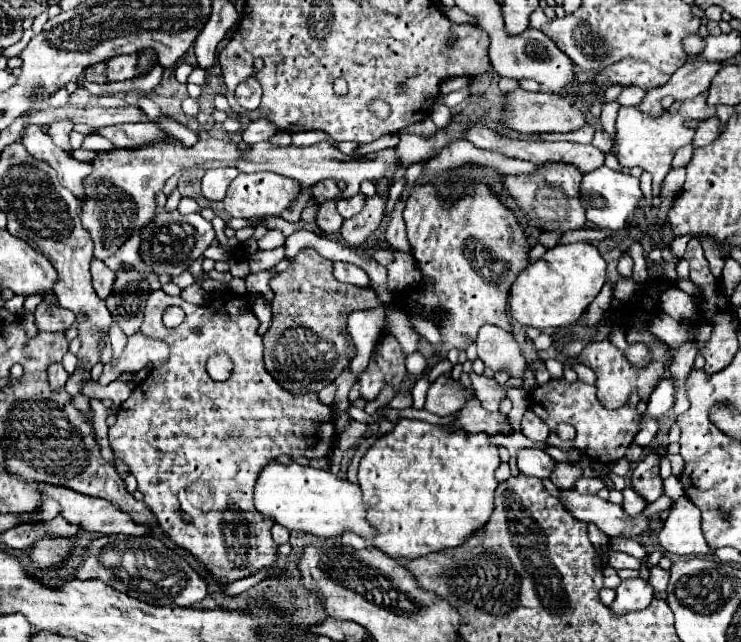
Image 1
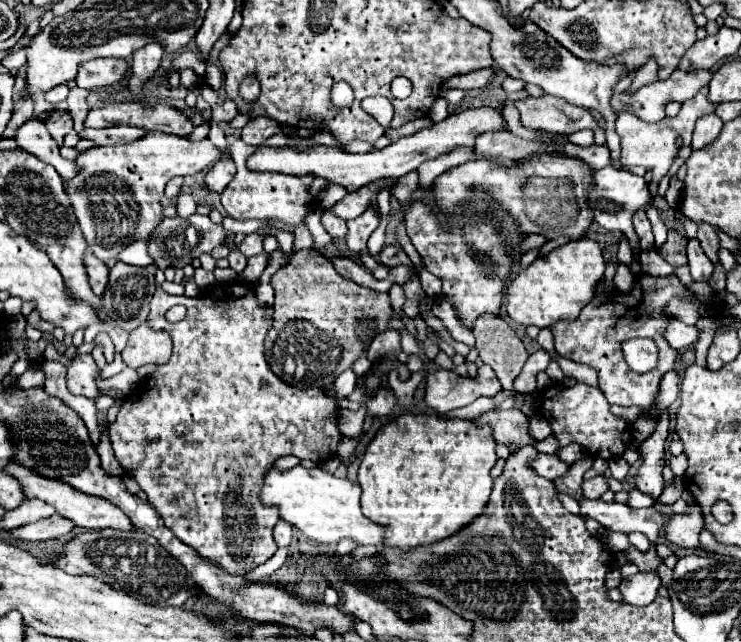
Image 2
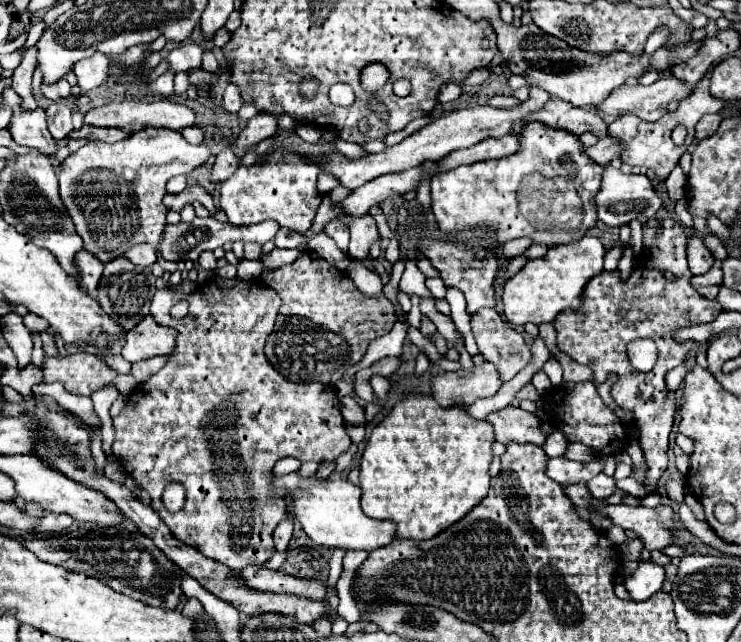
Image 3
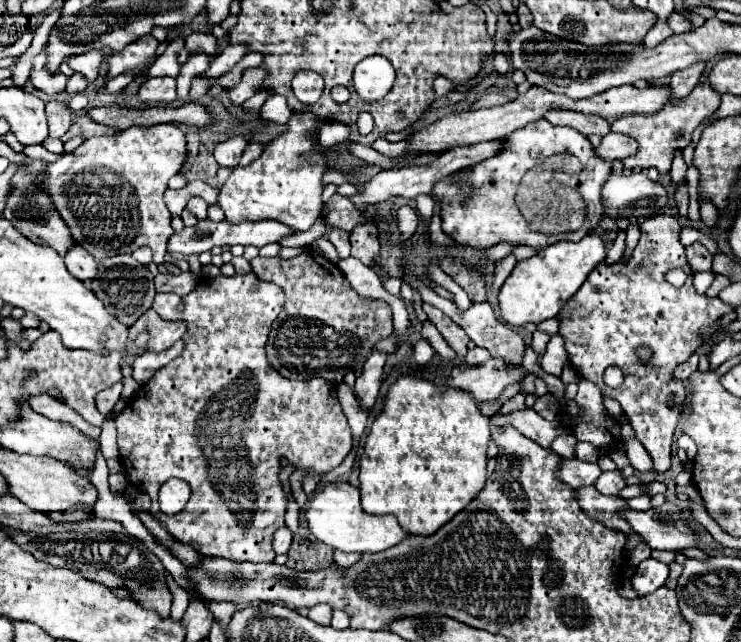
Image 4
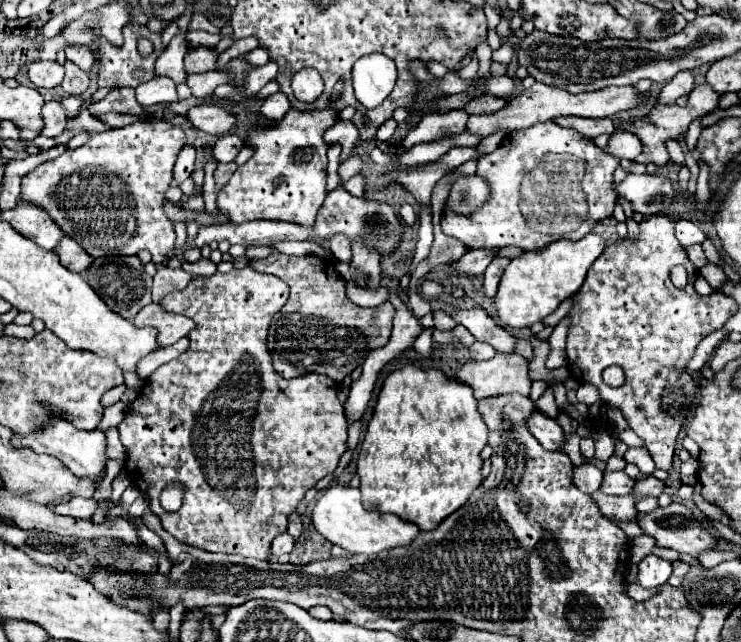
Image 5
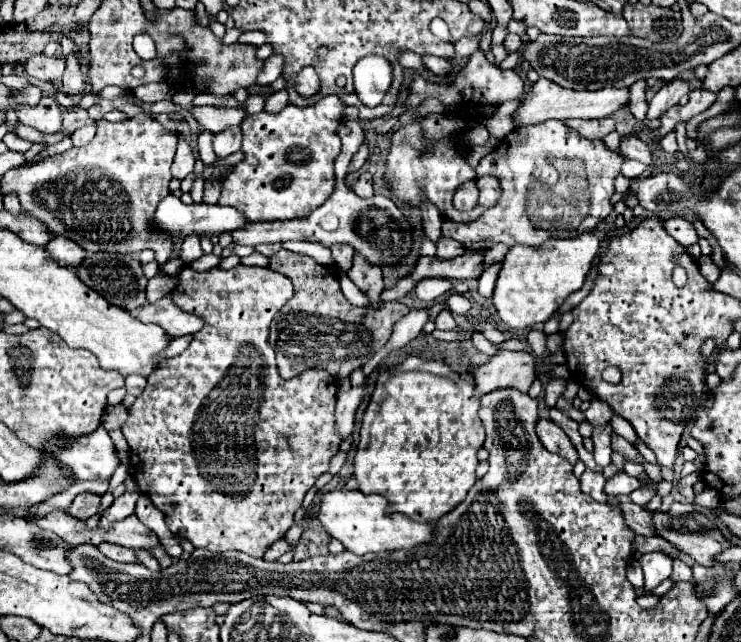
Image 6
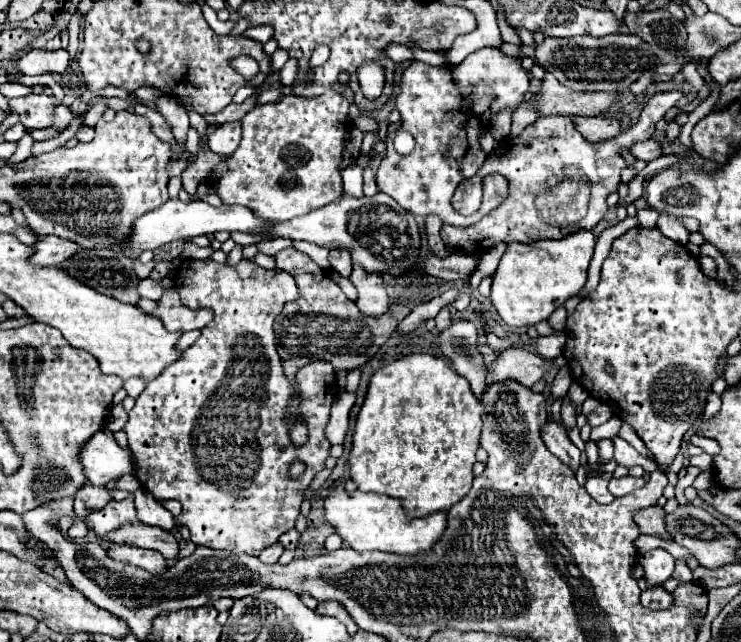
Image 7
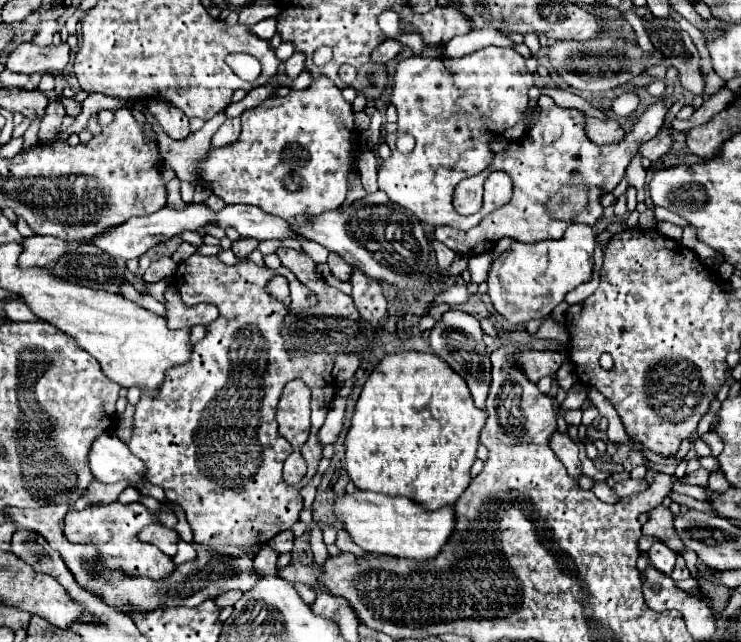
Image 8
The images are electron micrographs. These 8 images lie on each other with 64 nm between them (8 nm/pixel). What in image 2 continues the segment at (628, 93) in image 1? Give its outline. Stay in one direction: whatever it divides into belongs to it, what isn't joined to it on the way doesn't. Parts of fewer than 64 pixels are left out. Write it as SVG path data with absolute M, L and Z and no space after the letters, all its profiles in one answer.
M651 58L644 66L642 66L636 74L633 75L632 86L628 88L628 92L634 92L636 88L642 88L650 82L656 82L656 72L658 72L658 65Z

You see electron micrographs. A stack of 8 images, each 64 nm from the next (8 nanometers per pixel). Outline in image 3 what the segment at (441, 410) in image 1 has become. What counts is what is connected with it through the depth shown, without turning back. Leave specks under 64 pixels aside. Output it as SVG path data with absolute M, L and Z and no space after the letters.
M480 364L472 370L460 368L456 372L444 372L442 368L434 366L434 380L432 380L432 396L438 400L440 406L452 404L472 404L478 398L490 398L498 392L500 372L496 372L494 364Z

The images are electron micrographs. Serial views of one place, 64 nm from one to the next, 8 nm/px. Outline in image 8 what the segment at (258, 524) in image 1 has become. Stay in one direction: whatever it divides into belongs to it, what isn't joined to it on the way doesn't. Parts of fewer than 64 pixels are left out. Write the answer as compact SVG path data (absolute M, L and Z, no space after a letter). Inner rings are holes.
M192 254L178 264L174 284L186 306L210 302L218 306L220 316L208 326L206 338L194 346L190 360L166 372L160 394L140 398L128 448L146 464L146 480L164 488L166 498L182 506L198 544L210 548L226 544L238 546L242 550L258 548L274 538L278 532L290 530L292 524L298 520L302 510L300 490L312 480L322 458L318 430L322 428L328 408L334 400L334 378L330 374L334 360L328 352L298 356L296 352L284 348L284 336L280 334L284 316L304 312L304 308L312 308L312 304L316 304L316 296L312 296L312 292L308 292L308 288L304 288L304 284L300 284L300 280L296 280L296 276L292 276L292 272L288 272L288 268L284 266L280 266L278 270L258 268L250 260L244 260L236 266L226 266L224 262L220 262L218 256L202 254ZM278 274L286 276L290 282L290 308L282 306L264 292L266 282ZM296 378L312 390L312 428L306 444L302 444L300 448L300 454L308 464L308 472L298 484L286 484L282 480L282 464L294 448L284 436L278 434L274 414L282 388ZM222 488L232 488L238 492L238 496L222 496Z

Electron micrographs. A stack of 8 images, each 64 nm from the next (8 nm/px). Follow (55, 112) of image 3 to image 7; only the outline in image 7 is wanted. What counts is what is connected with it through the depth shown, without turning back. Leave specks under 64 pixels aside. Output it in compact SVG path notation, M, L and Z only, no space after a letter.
M28 94L22 98L8 98L12 112L20 114L20 122L28 128L48 128L52 126L52 108L54 102L46 94Z

